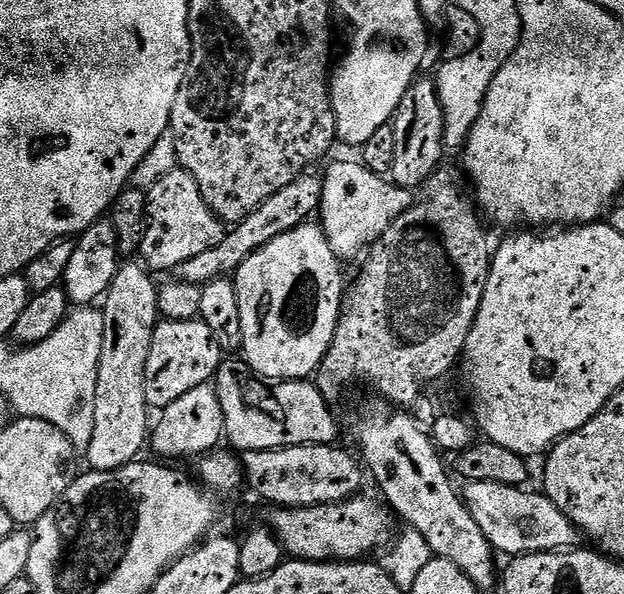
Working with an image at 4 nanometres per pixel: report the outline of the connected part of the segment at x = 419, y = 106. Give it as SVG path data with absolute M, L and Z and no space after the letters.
M417 78L412 81L390 125L394 132L394 162L390 175L391 182L407 190L416 190L416 187L419 189L421 186L427 185L429 178L435 174L437 168L441 167L443 160L440 159L446 155L444 115L435 79Z

